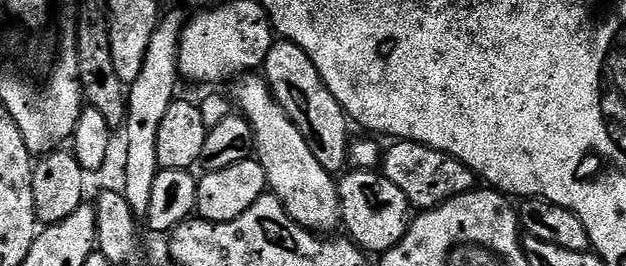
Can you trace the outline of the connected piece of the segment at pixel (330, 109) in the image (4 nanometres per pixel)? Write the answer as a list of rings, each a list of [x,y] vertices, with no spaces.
[[[284,41],[274,42],[263,64],[263,78],[269,84],[283,113],[287,113],[295,129],[303,133],[311,153],[315,153],[315,161],[319,161],[319,165],[323,165],[323,169],[331,173],[344,172],[349,162],[351,123],[339,101],[335,101],[331,89],[327,89],[323,77],[319,77],[319,69],[315,69],[311,57],[307,57],[307,53],[299,49],[299,45]]]

